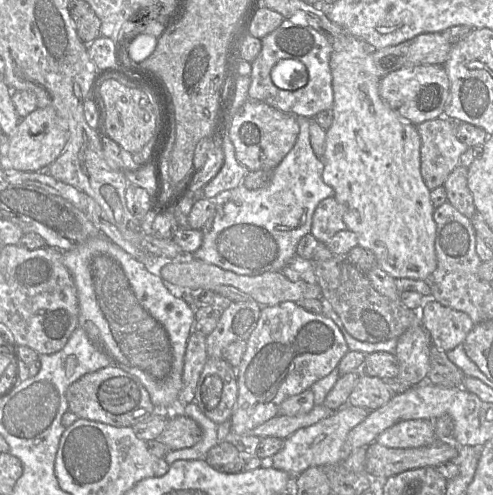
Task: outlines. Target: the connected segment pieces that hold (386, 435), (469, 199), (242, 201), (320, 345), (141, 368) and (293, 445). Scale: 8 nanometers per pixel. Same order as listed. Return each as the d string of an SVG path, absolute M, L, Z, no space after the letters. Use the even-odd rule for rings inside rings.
M427 419L400 421L377 438L376 442L388 448L418 448L438 442L434 421Z
M458 165L444 183L448 202L468 219L477 212L473 195L468 187L468 168Z
M291 115L300 126L299 135L295 146L273 170L273 179L269 186L249 190L241 184L218 194L215 198L216 214L213 226L209 232L204 232L202 246L194 253L195 258L239 275L257 276L266 272L281 271L296 255L301 238L311 233L315 209L322 200L334 196L335 191L323 181L324 163L311 146L310 118Z
M295 302L262 306L236 369L238 396L230 418L232 441L279 414L281 403L331 373L349 351L333 320L313 314Z
M105 236L90 238L85 242L78 244L71 250L62 252L62 262L71 273L77 288L79 302L78 327L81 327L86 331L92 343L112 360L114 367L120 368L139 378L143 386L148 391L151 401L158 412L166 413L169 417L173 417L172 411L174 405L176 405L177 397L182 388L184 356L189 336L194 330L196 309L192 309L183 299L172 295L164 286L163 279L160 276L156 276L149 272L143 263L136 260Z
M345 405L327 418L298 429L284 440L281 450L271 457L271 466L287 472L292 478L297 478L310 467L342 463L342 449L348 433L362 422L369 412L365 408Z

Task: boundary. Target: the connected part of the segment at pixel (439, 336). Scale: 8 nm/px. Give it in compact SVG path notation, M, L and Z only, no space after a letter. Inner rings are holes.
M433 298L425 299L420 309L420 322L429 333L432 344L444 352L463 344L474 327L467 314L446 307Z

